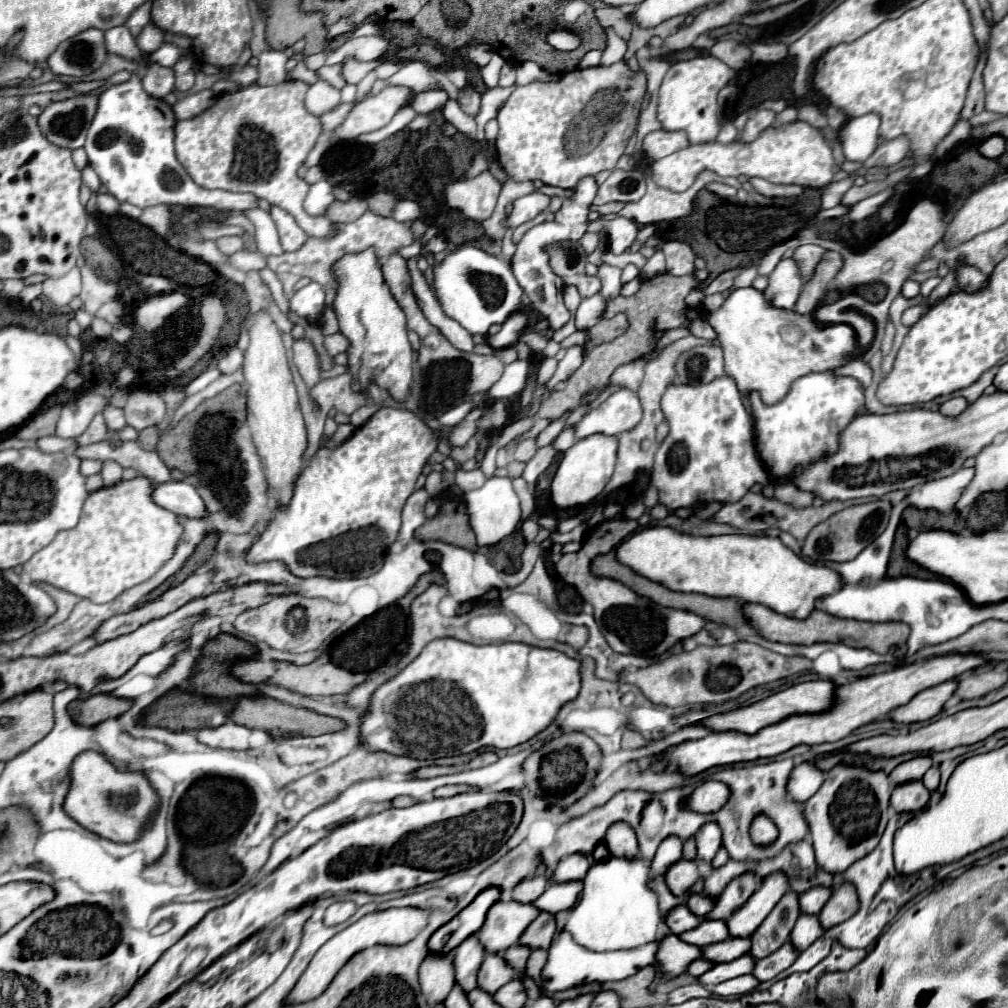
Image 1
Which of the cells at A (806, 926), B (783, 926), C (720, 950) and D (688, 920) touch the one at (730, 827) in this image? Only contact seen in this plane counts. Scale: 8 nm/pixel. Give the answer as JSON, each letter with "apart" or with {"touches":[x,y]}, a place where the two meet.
{"A":"apart","B":"apart","C":"apart","D":"apart"}

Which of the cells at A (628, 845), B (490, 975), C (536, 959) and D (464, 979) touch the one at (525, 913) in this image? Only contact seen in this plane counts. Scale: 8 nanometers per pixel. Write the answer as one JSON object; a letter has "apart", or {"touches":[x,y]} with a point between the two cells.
{"A":"apart","B":{"touches":[494,953]},"C":"apart","D":{"touches":[480,943]}}

